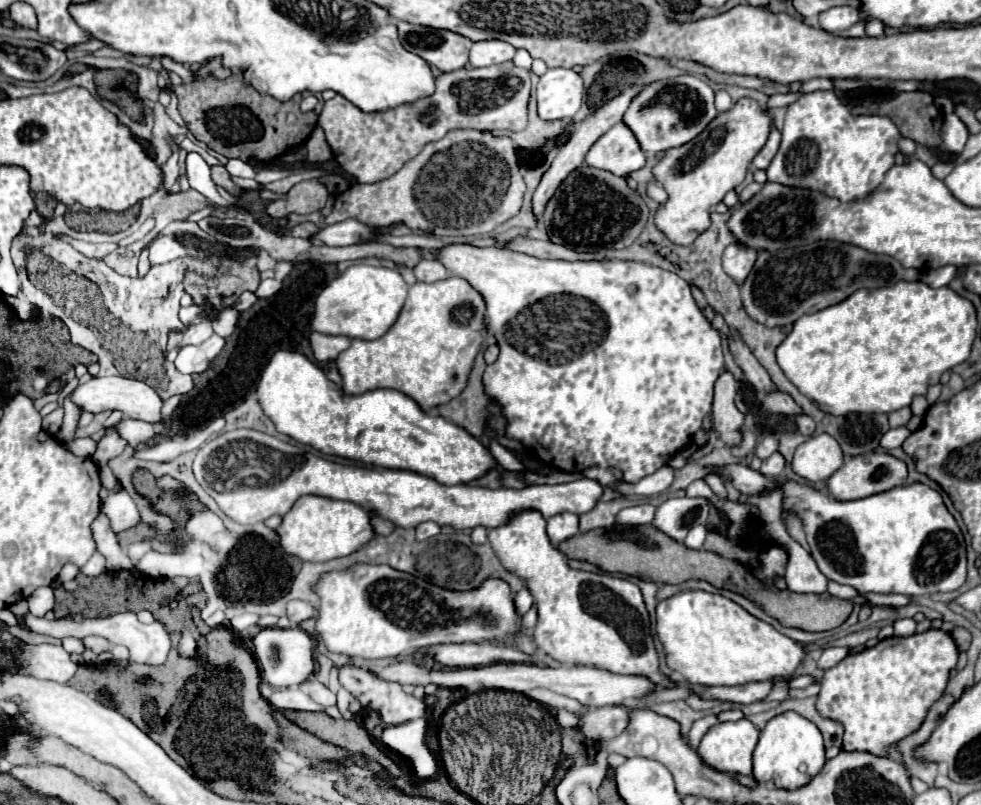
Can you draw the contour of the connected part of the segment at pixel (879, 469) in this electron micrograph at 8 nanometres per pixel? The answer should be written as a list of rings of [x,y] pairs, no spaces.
[[[868,453],[868,455],[856,455],[844,461],[844,465],[834,471],[826,479],[826,491],[830,497],[838,501],[854,501],[854,499],[864,499],[876,493],[884,493],[888,489],[894,489],[902,485],[908,477],[908,467],[904,461],[892,457],[890,453]]]

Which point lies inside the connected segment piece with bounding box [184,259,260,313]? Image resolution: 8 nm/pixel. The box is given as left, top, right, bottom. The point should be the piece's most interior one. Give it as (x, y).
(222, 290)

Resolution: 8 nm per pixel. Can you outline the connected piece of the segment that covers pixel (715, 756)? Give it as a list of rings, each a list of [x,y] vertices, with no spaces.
[[[748,719],[716,723],[702,737],[698,755],[722,773],[752,775],[752,751],[758,743],[758,735],[760,731]]]

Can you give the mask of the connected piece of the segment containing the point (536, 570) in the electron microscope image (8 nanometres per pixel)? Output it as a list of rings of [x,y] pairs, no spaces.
[[[526,509],[508,523],[488,529],[494,555],[506,571],[520,577],[536,601],[536,645],[558,663],[592,665],[620,675],[650,675],[668,679],[658,671],[658,655],[650,635],[650,619],[638,585],[606,573],[572,569],[546,535],[546,519],[536,509]]]

